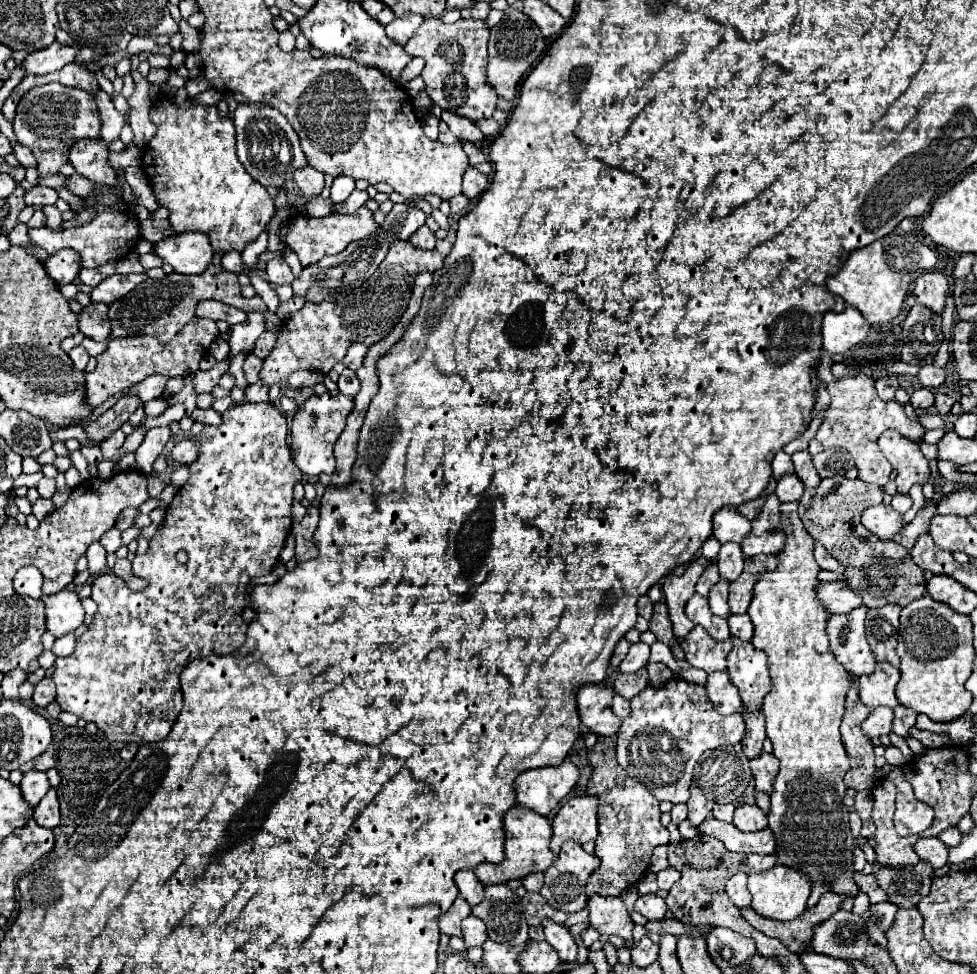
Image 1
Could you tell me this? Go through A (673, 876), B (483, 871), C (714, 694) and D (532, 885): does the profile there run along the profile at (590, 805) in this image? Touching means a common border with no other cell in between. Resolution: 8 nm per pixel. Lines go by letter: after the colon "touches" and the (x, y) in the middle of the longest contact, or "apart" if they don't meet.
A: apart
B: touches (550, 839)
C: apart
D: apart

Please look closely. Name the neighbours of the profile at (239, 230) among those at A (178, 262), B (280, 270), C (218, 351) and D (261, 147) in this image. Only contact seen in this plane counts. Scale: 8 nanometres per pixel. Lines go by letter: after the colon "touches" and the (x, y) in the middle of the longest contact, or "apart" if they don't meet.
A: touches (203, 233)
B: apart
C: apart
D: touches (239, 158)

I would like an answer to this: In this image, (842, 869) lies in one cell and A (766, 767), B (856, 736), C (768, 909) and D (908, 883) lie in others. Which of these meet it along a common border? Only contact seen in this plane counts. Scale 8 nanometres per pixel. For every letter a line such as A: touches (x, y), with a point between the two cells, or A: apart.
A: touches (776, 773)
B: touches (842, 741)
C: touches (796, 870)
D: apart

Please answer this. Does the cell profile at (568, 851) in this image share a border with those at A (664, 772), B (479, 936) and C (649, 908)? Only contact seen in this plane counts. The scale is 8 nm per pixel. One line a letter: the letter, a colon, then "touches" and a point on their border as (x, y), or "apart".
A: apart
B: apart
C: apart

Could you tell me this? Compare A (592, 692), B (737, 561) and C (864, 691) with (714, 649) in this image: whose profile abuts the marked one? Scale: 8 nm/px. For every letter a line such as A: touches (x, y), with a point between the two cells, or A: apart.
A: apart
B: apart
C: apart

